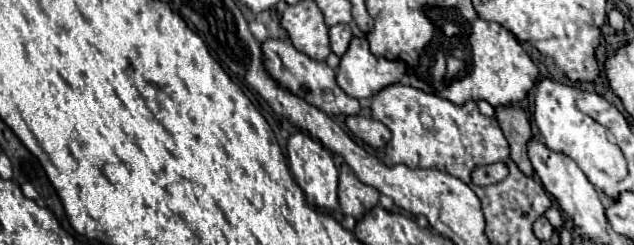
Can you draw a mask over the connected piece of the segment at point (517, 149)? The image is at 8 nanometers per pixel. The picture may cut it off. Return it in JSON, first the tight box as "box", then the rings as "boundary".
{"box":[497,105,535,177],"boundary":[[[507,105],[507,107],[497,107],[497,121],[505,133],[505,139],[509,141],[511,147],[511,159],[517,163],[517,167],[527,175],[533,177],[535,171],[531,167],[531,161],[527,157],[527,141],[531,141],[533,131],[529,125],[527,115],[519,105]]]}

